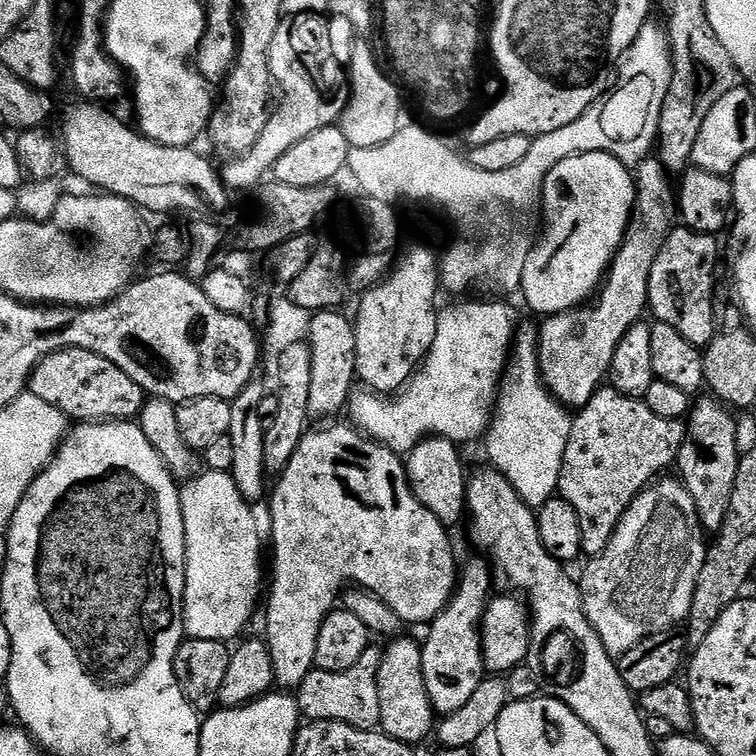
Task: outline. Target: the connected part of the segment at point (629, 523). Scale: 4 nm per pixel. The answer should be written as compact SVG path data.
M668 478L657 479L636 495L604 553L587 561L584 577L578 580L588 620L613 658L625 656L648 636L675 629L687 621L699 571L706 562L710 540L699 520L694 498L679 479L664 479Z

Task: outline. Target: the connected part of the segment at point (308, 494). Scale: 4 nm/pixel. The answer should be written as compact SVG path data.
M345 422L345 424L336 424L333 428L324 428L328 426L320 426L317 432L312 430L305 431L304 437L300 440L298 450L294 450L294 454L290 458L290 462L284 467L284 471L279 473L278 479L280 480L276 484L276 489L271 489L270 500L272 496L272 589L267 589L266 600L268 596L268 636L266 635L266 643L270 650L270 658L274 662L274 674L276 675L276 684L284 690L296 690L302 681L308 677L308 673L313 671L316 659L314 658L314 650L316 649L316 639L318 638L318 630L322 626L322 622L328 617L331 612L337 607L338 601L341 599L342 593L345 591L346 585L344 580L349 580L349 585L355 586L357 589L365 592L373 592L378 598L382 598L382 602L386 602L386 606L390 606L390 610L394 610L394 614L398 614L406 621L409 625L420 624L423 625L425 622L431 622L443 608L448 605L449 600L452 599L452 593L456 591L456 581L458 579L458 559L452 553L452 544L448 541L450 536L449 529L444 527L442 522L438 522L438 518L434 518L434 514L430 514L430 510L426 510L426 506L422 506L422 502L418 502L418 498L414 498L412 488L408 484L408 469L405 461L401 459L397 453L391 452L386 445L380 443L379 440L372 439L371 436L365 436L359 428L353 426L351 423Z

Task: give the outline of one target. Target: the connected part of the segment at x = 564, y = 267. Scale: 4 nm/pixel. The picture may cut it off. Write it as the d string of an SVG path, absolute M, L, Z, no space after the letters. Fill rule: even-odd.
M577 152L575 156L564 156L560 161L552 164L550 174L546 174L544 179L544 190L542 193L542 212L544 208L544 220L548 223L548 229L544 232L544 237L537 239L532 246L532 252L528 255L526 270L522 270L522 282L519 291L524 292L524 300L536 312L541 312L541 317L547 318L556 316L559 312L571 312L574 308L579 308L585 302L593 299L594 293L601 287L606 275L606 270L612 265L612 260L616 257L616 251L620 249L620 243L624 241L624 235L628 229L628 223L632 217L632 207L636 205L636 181L629 165L622 163L618 158L605 156L603 152Z

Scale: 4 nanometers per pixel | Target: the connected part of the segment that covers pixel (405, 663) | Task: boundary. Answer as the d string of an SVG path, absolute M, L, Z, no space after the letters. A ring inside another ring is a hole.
M408 634L401 635L399 638L392 638L387 641L388 649L385 647L380 654L380 665L378 666L378 706L380 707L380 728L384 731L384 733L390 738L394 738L398 742L402 742L403 744L411 744L413 746L420 746L420 743L423 742L424 739L427 738L428 735L433 735L434 732L434 720L432 724L432 719L434 719L434 713L432 710L432 703L430 702L430 698L426 694L426 678L422 674L422 654L420 653L421 645L419 643L416 644L414 641L408 637Z

